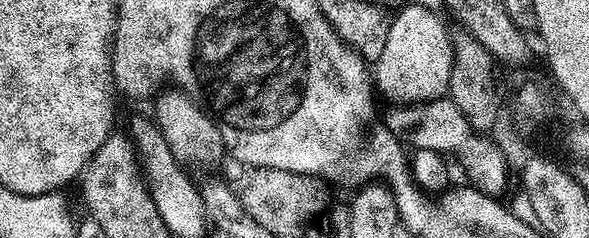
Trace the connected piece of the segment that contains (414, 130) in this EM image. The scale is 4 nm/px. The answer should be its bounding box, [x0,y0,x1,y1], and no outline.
[382,99,510,195]

